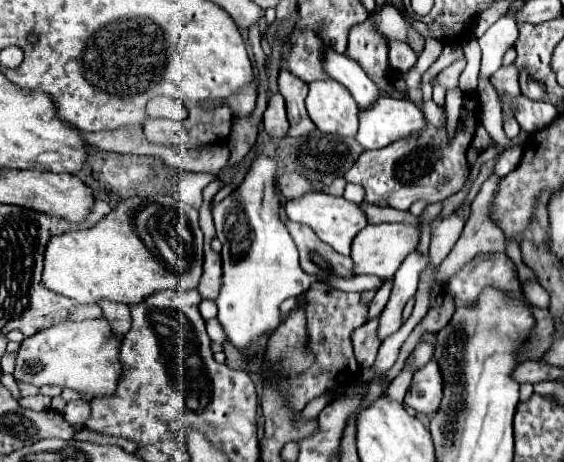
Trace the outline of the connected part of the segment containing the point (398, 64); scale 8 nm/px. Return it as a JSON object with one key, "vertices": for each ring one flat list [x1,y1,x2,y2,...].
{"vertices":[[393,41,393,43,389,43,389,61,391,61,393,69,407,73,417,63,417,55,413,53,413,49,407,43]]}

